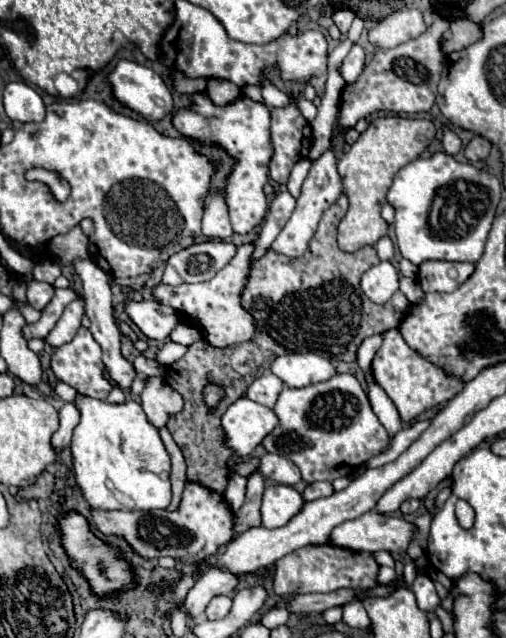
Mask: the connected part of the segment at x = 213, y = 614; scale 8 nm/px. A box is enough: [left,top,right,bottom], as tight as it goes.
[206,596,232,620]

